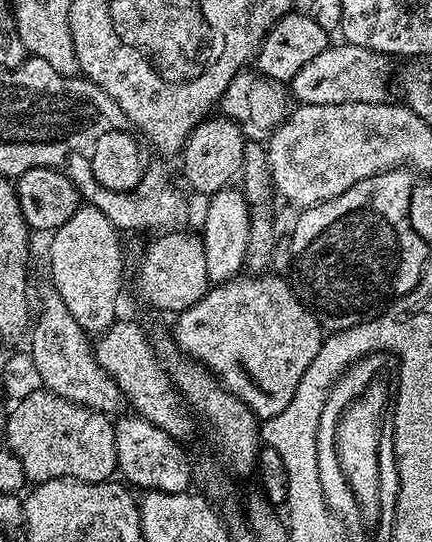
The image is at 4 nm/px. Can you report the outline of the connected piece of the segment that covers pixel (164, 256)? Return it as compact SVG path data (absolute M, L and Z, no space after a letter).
M178 229L158 234L149 243L141 268L137 271L137 291L157 311L180 313L195 305L209 292L207 277L207 253L203 249L200 234L187 235Z

